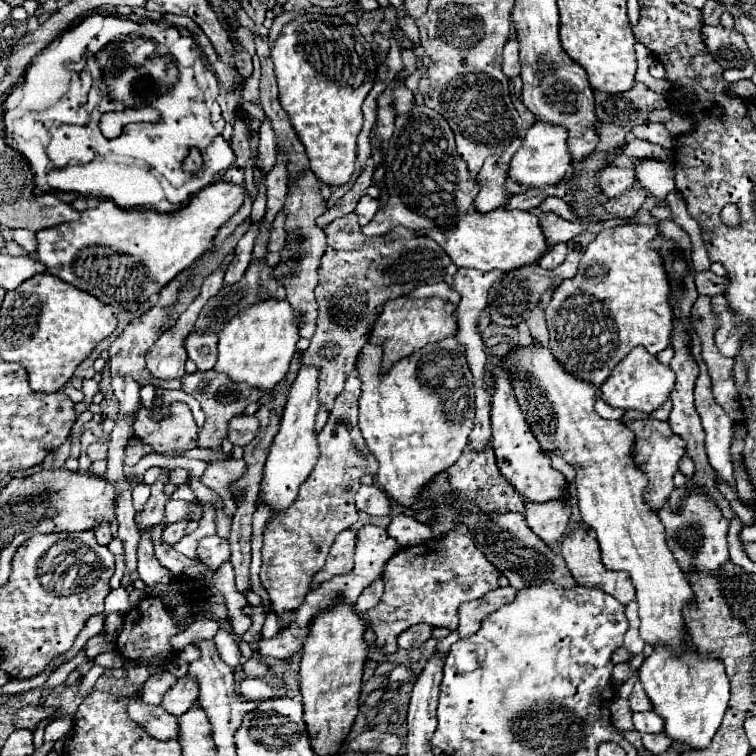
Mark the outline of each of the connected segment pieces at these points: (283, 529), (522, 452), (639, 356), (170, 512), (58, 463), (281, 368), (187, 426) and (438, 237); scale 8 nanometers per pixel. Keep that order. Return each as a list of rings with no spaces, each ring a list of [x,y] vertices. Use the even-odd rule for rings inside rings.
[[[358,361],[354,363],[354,369],[350,371],[350,377],[346,377],[346,385],[344,391],[336,397],[334,401],[334,409],[328,415],[326,425],[318,431],[318,447],[320,447],[320,457],[310,473],[310,477],[306,477],[306,481],[300,485],[298,497],[296,501],[290,505],[290,509],[282,509],[282,513],[272,513],[272,517],[268,519],[264,533],[262,533],[262,567],[260,567],[260,581],[264,585],[264,589],[268,591],[270,597],[270,609],[276,613],[276,617],[280,619],[280,623],[286,623],[286,619],[294,617],[298,605],[302,605],[306,593],[310,591],[312,585],[312,577],[314,573],[318,573],[318,569],[322,569],[328,549],[334,543],[334,537],[342,531],[342,529],[350,529],[356,521],[358,521],[358,509],[354,505],[354,495],[360,489],[360,479],[364,475],[376,475],[378,469],[378,461],[374,459],[374,455],[368,453],[366,441],[358,429],[358,397],[360,397],[360,377],[356,371]]]
[[[502,365],[492,367],[492,447],[496,453],[498,469],[506,477],[506,481],[526,499],[532,503],[544,503],[564,497],[568,489],[566,477],[550,465],[548,455],[538,445],[534,433],[526,425],[522,417],[522,409],[518,409],[518,401],[514,397],[514,387],[510,385],[510,375]]]
[[[644,347],[632,349],[618,367],[610,373],[610,377],[600,387],[600,399],[606,401],[610,407],[618,409],[638,409],[644,413],[656,411],[674,389],[674,371],[662,363],[656,361],[654,355],[650,355]]]
[[[168,499],[166,507],[164,507],[164,521],[158,523],[160,527],[166,527],[170,523],[188,519],[188,521],[198,521],[202,517],[202,509],[198,503],[192,501],[176,501],[176,499]]]
[[[64,443],[64,445],[60,445],[58,449],[54,449],[46,455],[46,459],[42,461],[42,469],[64,467],[64,461],[68,459],[68,455],[70,455],[70,443]]]
[[[268,299],[244,309],[224,325],[222,333],[218,333],[218,359],[214,369],[226,373],[232,381],[242,381],[260,391],[274,389],[288,373],[298,339],[300,335],[290,303]]]
[[[176,401],[170,407],[172,417],[164,421],[150,421],[148,411],[140,407],[134,423],[134,434],[142,443],[154,445],[158,453],[186,451],[198,447],[198,427],[186,403]]]
[[[414,105],[406,115],[396,117],[396,129],[386,153],[386,177],[390,199],[374,219],[362,227],[366,235],[384,235],[396,225],[432,237],[458,267],[480,271],[512,271],[536,263],[546,251],[548,241],[540,221],[528,211],[474,213],[478,185],[466,163],[456,153],[454,133],[448,121],[426,105]]]

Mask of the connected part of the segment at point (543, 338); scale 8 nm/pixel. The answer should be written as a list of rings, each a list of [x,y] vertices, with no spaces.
[[[536,307],[530,317],[528,317],[528,327],[534,339],[534,345],[538,347],[548,347],[548,329],[544,323],[544,311],[540,307]]]

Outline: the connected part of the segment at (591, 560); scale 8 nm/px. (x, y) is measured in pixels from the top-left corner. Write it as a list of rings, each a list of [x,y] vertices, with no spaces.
[[[576,529],[572,531],[564,541],[562,541],[562,557],[572,573],[572,577],[576,579],[576,583],[580,587],[594,587],[594,589],[602,589],[606,591],[608,595],[612,595],[614,599],[618,599],[622,605],[628,605],[632,599],[634,599],[634,585],[630,583],[628,575],[626,573],[616,573],[616,571],[608,571],[604,565],[602,565],[602,559],[600,559],[600,547],[598,547],[598,541],[596,537],[590,533],[590,531],[584,531],[584,529]]]

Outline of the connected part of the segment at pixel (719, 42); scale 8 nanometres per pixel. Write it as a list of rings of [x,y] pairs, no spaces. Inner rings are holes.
[[[702,27],[702,37],[706,49],[724,69],[742,69],[750,63],[750,51],[744,37],[734,29],[724,27]]]

